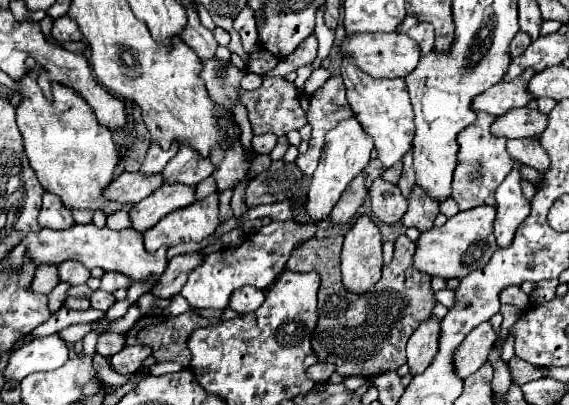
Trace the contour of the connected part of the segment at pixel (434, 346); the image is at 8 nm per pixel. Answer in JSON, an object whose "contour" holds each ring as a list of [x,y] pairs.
{"contour":[[[431,316],[423,324],[419,324],[419,328],[411,334],[407,342],[407,364],[411,368],[411,376],[421,374],[431,364],[437,350],[439,350],[439,320]]]}

